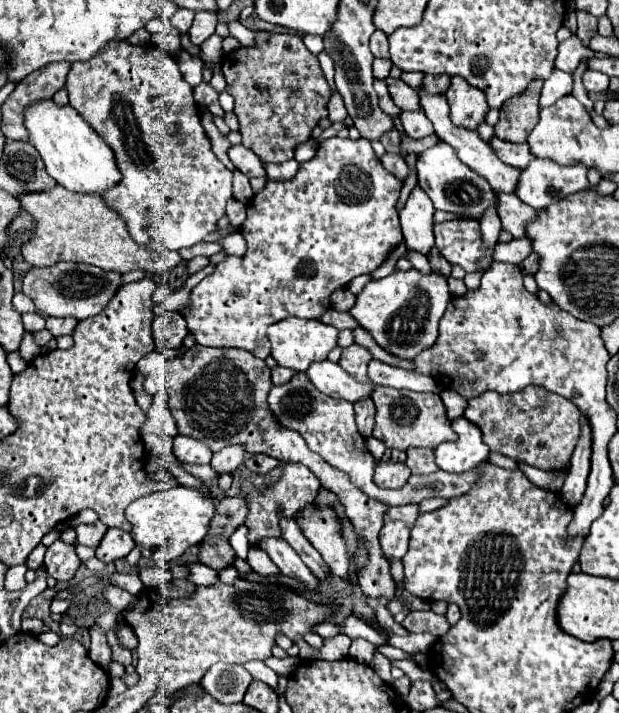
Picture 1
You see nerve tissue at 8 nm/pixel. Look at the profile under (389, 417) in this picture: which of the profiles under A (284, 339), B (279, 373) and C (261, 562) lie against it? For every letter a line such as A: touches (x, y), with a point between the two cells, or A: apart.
A: apart
B: apart
C: apart

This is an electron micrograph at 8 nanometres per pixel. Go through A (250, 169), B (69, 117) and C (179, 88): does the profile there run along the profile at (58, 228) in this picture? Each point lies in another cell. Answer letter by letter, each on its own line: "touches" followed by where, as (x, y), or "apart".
A: apart
B: touches (78, 193)
C: touches (130, 233)

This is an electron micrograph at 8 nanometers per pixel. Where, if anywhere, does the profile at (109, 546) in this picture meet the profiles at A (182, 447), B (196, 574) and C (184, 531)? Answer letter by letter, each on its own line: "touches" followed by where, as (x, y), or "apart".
A: apart
B: apart
C: touches (131, 538)

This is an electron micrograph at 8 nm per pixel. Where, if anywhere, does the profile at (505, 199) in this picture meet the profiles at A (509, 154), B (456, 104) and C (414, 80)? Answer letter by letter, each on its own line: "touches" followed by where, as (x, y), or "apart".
A: apart
B: apart
C: touches (505, 191)

